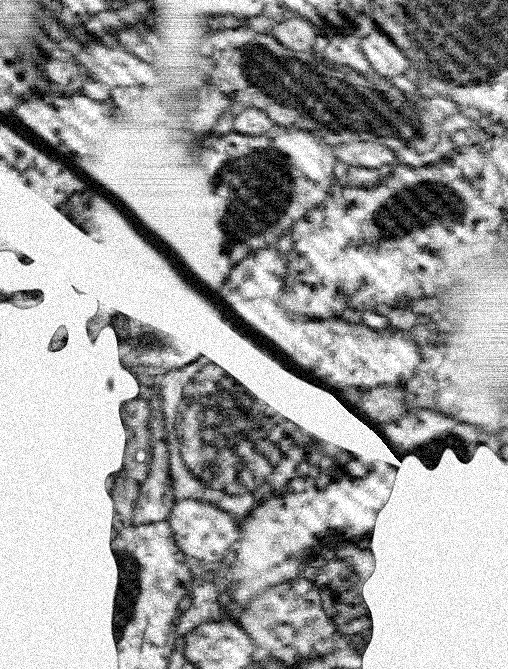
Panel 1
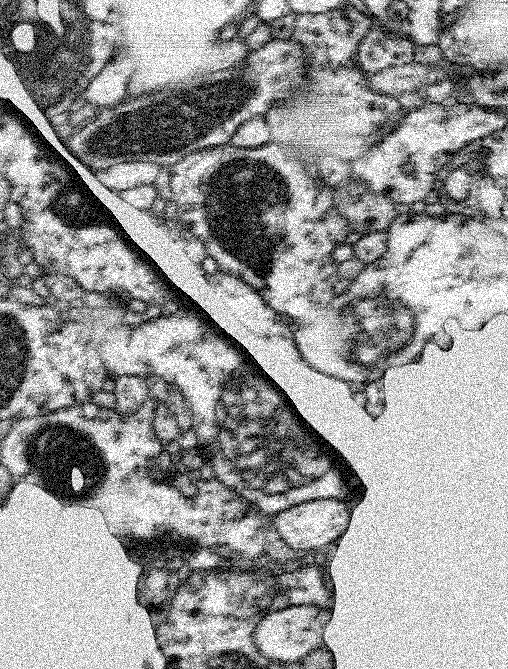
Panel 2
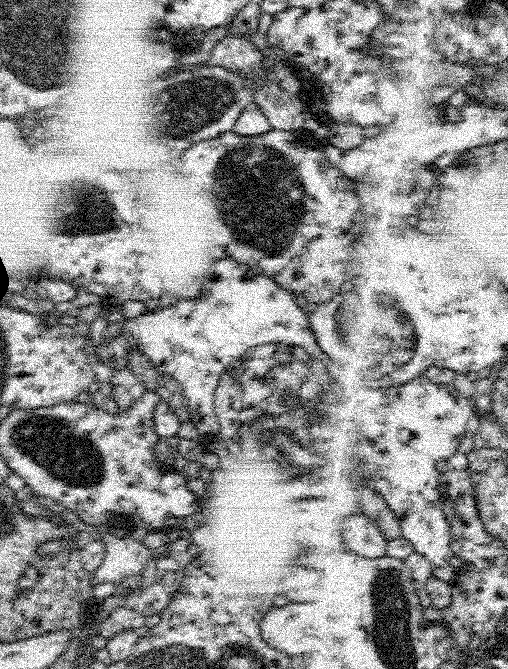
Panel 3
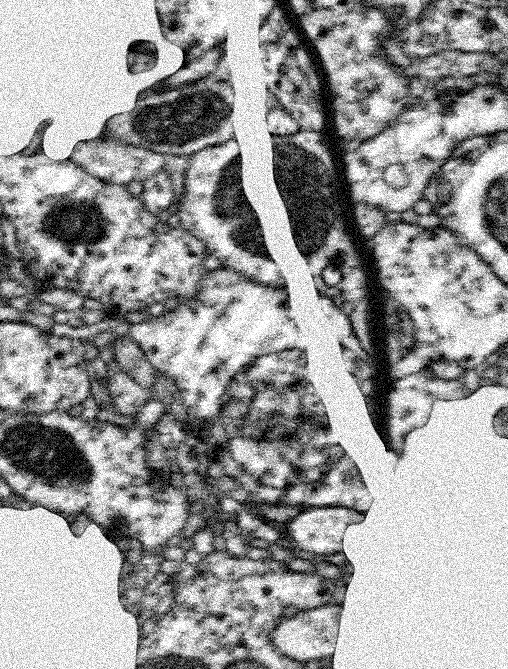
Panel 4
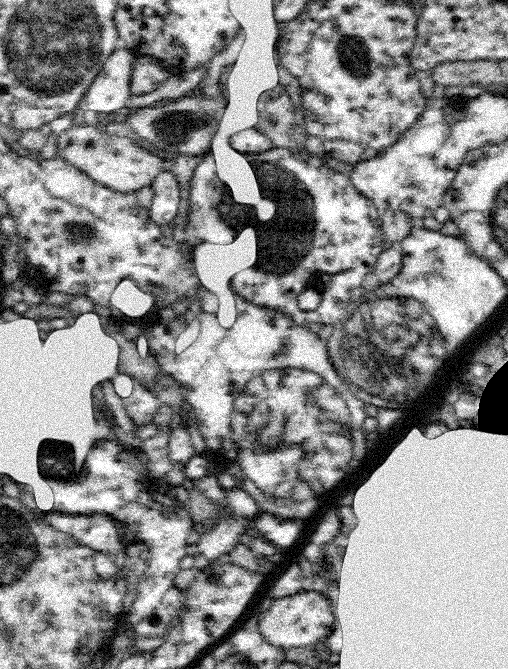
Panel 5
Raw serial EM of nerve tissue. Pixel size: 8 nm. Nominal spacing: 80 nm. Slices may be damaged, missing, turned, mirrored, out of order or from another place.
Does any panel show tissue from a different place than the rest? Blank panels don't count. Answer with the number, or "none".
none

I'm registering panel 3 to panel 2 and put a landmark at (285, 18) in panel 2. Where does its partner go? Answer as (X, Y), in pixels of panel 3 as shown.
(280, 15)

